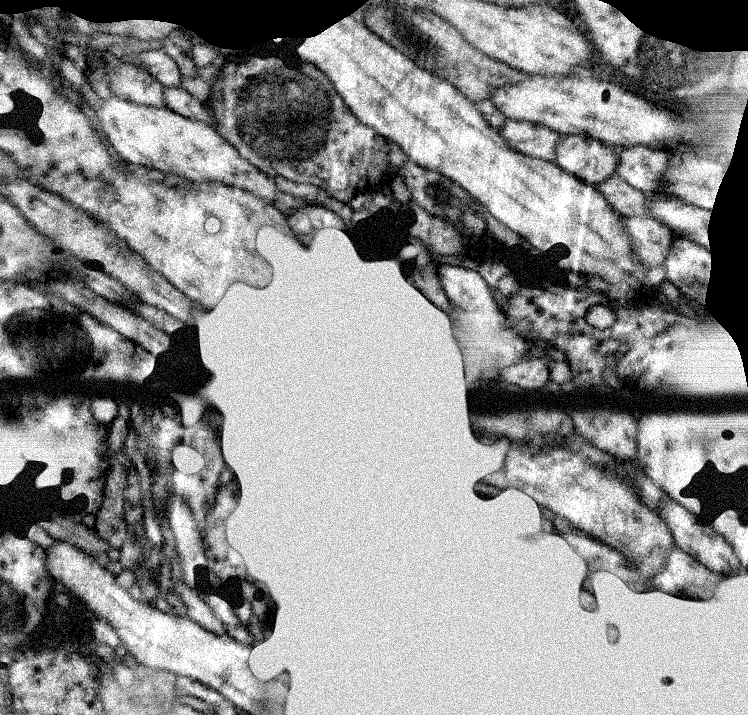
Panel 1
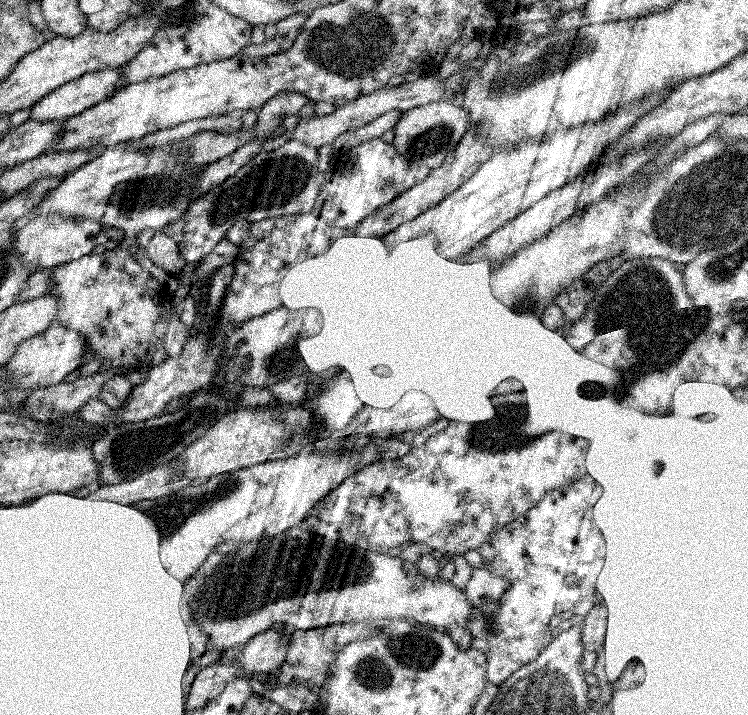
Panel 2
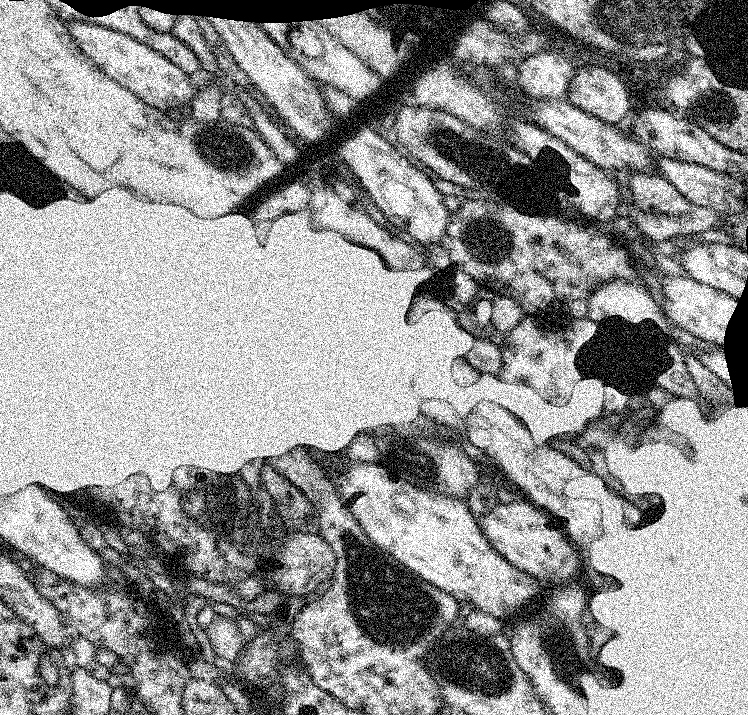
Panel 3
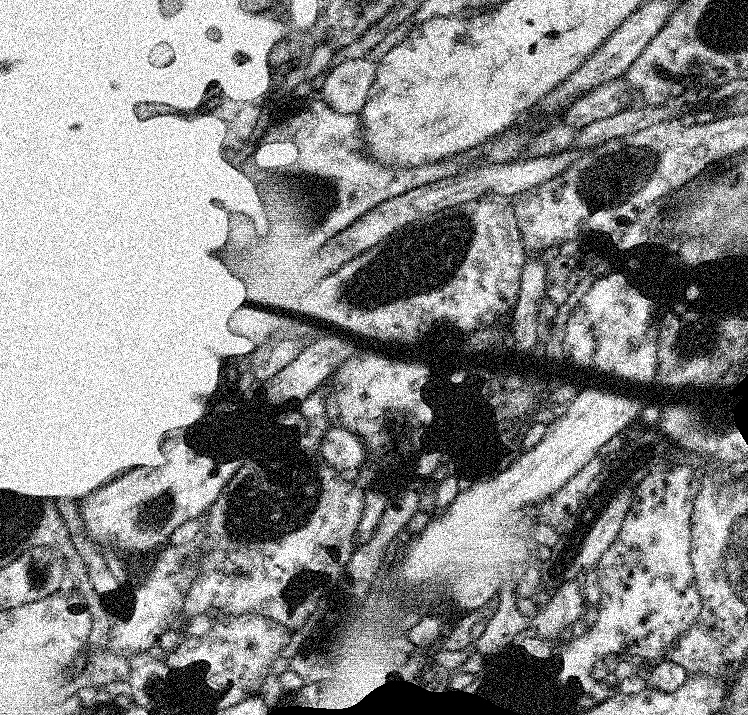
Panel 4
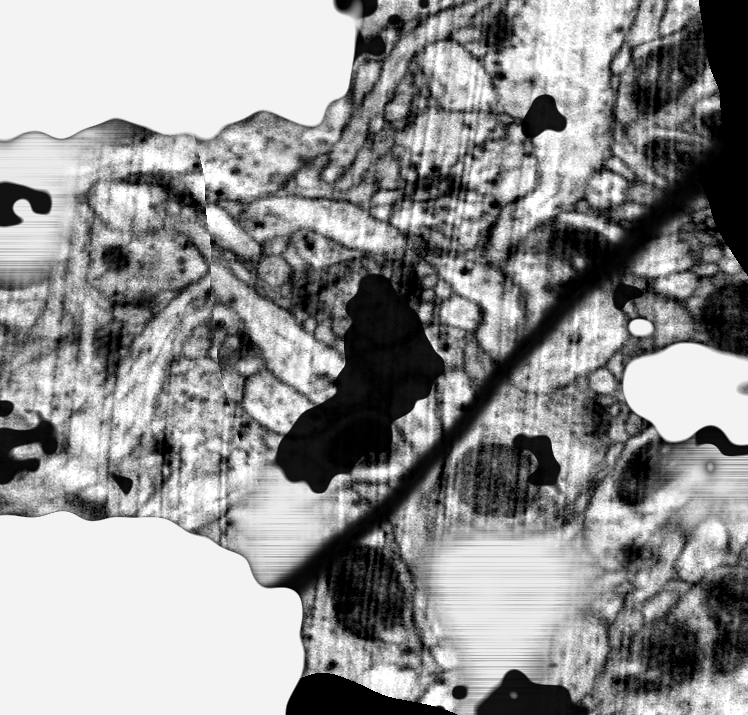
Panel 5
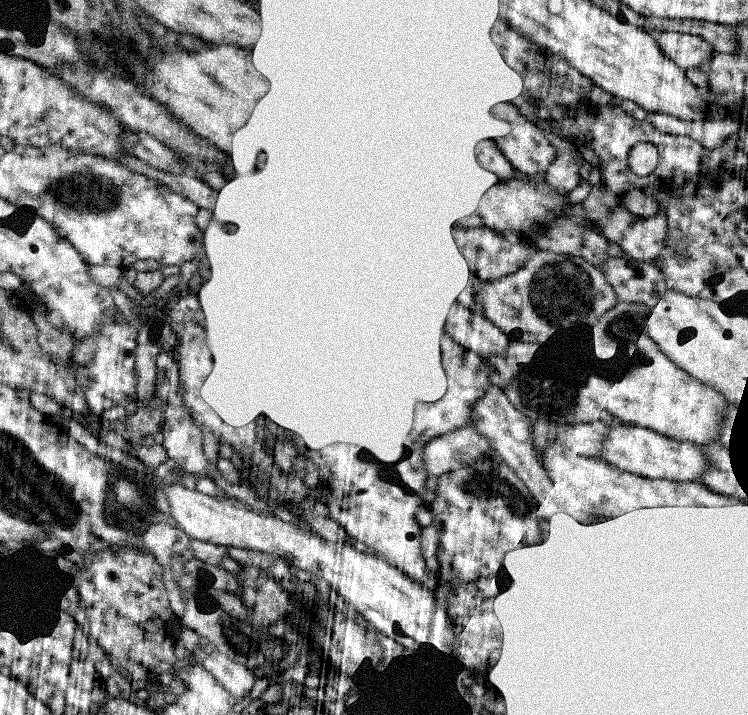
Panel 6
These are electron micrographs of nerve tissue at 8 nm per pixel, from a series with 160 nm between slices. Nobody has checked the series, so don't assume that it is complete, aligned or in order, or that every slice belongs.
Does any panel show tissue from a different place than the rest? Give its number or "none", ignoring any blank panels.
5

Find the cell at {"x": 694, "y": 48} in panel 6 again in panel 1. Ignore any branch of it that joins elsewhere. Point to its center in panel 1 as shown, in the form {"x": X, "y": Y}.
{"x": 648, "y": 242}

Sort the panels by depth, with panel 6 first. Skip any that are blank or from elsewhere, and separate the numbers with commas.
6, 1, 4, 3, 2

